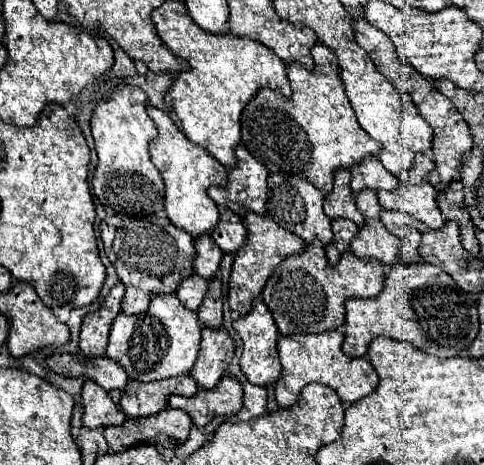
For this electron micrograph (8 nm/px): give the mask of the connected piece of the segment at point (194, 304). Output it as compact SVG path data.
M192 275L186 281L182 281L182 285L176 291L176 297L182 301L186 309L198 311L206 297L206 291L208 291L208 281L198 275Z

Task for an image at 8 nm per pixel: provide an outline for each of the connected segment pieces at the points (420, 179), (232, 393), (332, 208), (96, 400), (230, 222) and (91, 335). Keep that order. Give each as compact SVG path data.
M418 155L414 169L404 175L398 175L400 189L396 189L394 193L378 193L378 201L384 209L410 213L428 227L442 229L446 221L442 219L442 213L436 203L438 193L428 181L430 165L434 163L430 163L424 155Z
M222 377L220 383L194 397L170 397L170 407L182 409L190 415L196 427L206 427L214 417L230 417L242 409L242 385L232 377Z
M340 169L334 175L334 191L330 195L326 195L324 211L332 221L334 219L350 219L358 227L364 227L366 221L364 221L362 213L358 213L358 207L354 203L354 195L352 195L352 189L350 189L350 179L352 179L352 175L350 175L348 169Z
M90 379L84 383L82 389L82 405L84 405L82 427L86 429L122 425L126 421L126 415L114 405L110 395Z
M220 209L220 223L214 229L212 239L224 253L236 255L246 245L248 229L240 221L240 217L234 215L230 209Z
M118 283L110 291L106 301L102 303L100 311L84 317L82 331L80 331L80 349L86 357L104 357L106 355L108 333L110 333L114 319L120 313L122 297L124 297L124 285Z

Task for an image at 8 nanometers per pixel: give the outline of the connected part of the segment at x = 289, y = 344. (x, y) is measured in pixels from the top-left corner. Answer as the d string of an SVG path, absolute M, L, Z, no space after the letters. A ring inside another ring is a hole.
M340 331L318 333L318 335L302 335L302 337L280 337L278 353L282 363L282 375L276 383L276 401L280 407L290 407L296 403L300 391L310 383L322 383L332 387L338 397L352 405L358 399L376 391L380 379L368 359L352 359L342 353L344 335Z

